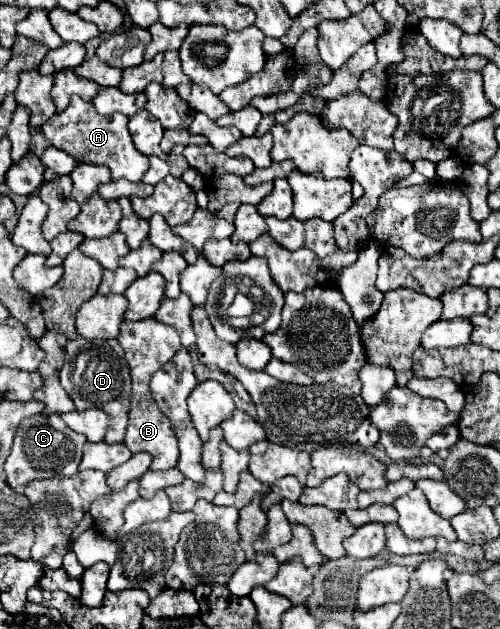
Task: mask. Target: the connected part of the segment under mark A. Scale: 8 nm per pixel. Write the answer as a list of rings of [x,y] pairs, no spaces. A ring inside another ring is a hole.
[[[72,96],[66,110],[56,112],[50,116],[42,130],[46,138],[60,150],[74,156],[76,162],[92,162],[92,164],[104,164],[110,168],[112,178],[126,178],[130,182],[140,182],[144,172],[148,170],[148,158],[142,156],[134,144],[132,136],[128,132],[128,118],[122,114],[110,114],[110,116],[98,116],[92,102],[84,102],[80,96]]]

